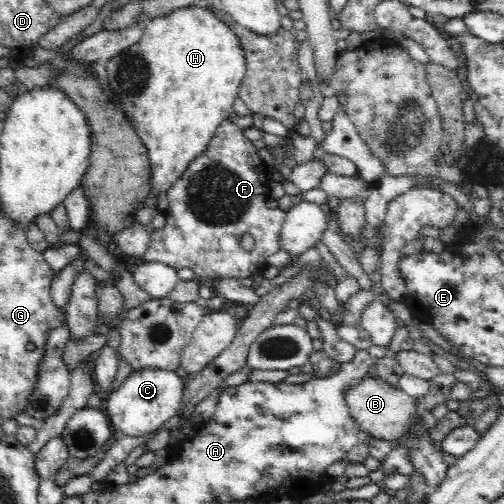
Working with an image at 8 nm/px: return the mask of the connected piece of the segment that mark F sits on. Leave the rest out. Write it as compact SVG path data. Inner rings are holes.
M223 120L210 138L206 150L198 154L186 171L174 180L168 190L168 209L164 213L167 225L163 229L156 229L151 236L143 262L162 262L172 266L176 271L190 268L196 273L197 279L220 280L224 278L243 279L256 278L268 264L267 260L281 248L281 230L286 213L266 207L271 197L270 171L268 166L258 156L258 150L252 141L242 135L242 129L233 120ZM244 232L250 232L255 240L255 247L251 252L240 248L240 239Z

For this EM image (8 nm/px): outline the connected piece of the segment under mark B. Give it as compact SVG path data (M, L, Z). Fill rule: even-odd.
M364 377L361 383L346 391L345 399L360 429L369 436L393 445L408 439L411 428L418 420L416 399L408 396L399 386L392 386L377 377Z

